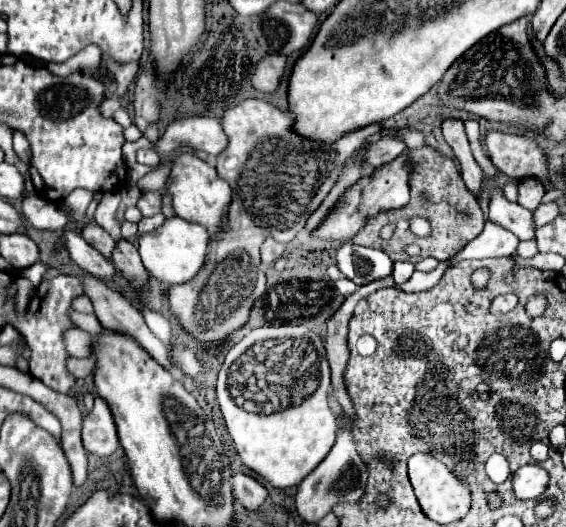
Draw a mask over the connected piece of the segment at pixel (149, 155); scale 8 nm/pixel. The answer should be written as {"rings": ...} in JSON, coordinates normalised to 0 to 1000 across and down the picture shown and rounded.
{"rings":[[[244,285],[240,288],[240,304],[247,311],[261,311],[261,315],[276,315],[283,307],[283,296],[272,285]]]}

